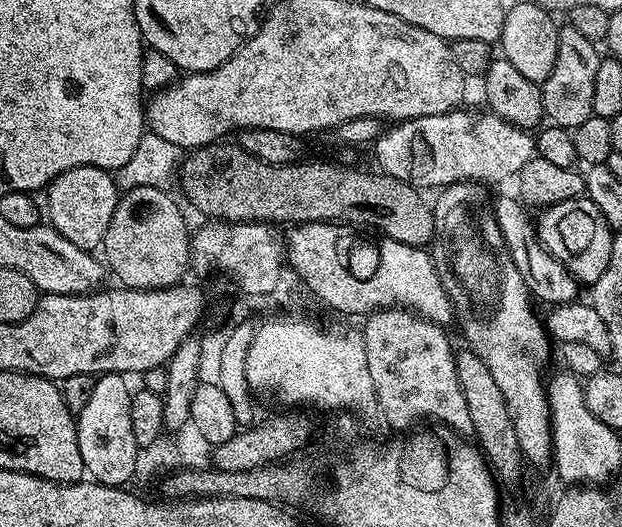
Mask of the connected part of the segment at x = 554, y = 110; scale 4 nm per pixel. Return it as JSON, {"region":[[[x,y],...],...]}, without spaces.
{"region":[[[570,25],[560,27],[558,41],[558,57],[554,57],[554,69],[550,69],[550,77],[542,84],[542,105],[544,119],[551,126],[573,128],[582,125],[592,116],[594,109],[594,81],[598,77],[598,65],[602,58],[602,51],[597,44],[588,37],[582,37],[578,29]]]}

